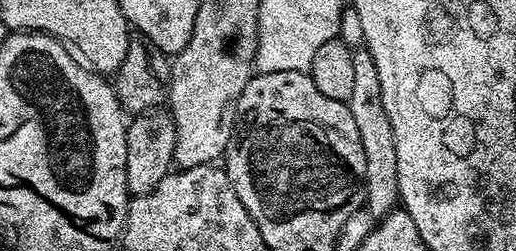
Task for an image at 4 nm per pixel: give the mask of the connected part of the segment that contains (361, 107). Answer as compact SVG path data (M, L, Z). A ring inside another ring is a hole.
M364 47L353 50L352 99L348 102L352 119L360 134L366 164L366 204L375 219L387 217L399 204L398 176L396 175L396 139L392 135L392 123L388 123L388 111L384 111L384 95L380 95L380 71L372 63L372 55Z

